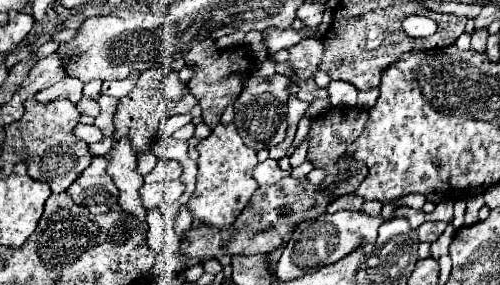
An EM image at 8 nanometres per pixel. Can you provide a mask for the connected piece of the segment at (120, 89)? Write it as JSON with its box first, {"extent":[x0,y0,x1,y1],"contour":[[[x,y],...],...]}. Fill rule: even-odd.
{"extent":[102,72,140,98],"contour":[[[130,72],[124,80],[104,82],[104,84],[102,84],[102,92],[108,94],[108,96],[114,96],[114,98],[122,98],[122,96],[126,96],[126,94],[136,86],[138,76],[140,76],[138,72]]]}

